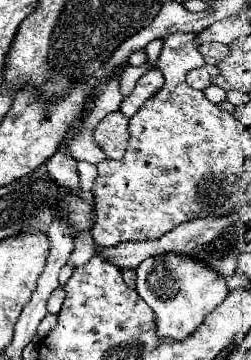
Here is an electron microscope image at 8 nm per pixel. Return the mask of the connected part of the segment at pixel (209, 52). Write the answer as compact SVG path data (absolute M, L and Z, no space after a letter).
M203 44L199 52L203 54L207 64L219 64L221 60L229 56L229 46L227 44Z

